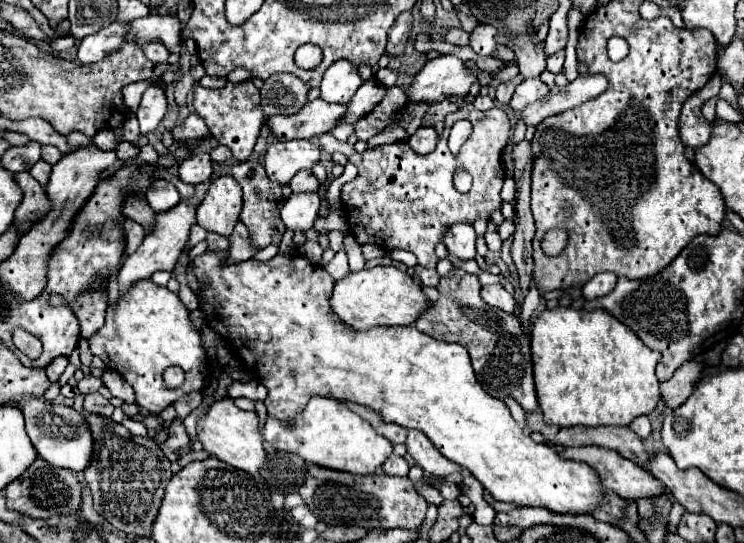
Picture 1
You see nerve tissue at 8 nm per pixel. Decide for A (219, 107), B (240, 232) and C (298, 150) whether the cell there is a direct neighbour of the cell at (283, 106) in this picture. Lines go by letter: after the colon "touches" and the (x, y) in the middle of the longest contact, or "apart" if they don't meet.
A: touches (260, 103)
B: apart
C: apart

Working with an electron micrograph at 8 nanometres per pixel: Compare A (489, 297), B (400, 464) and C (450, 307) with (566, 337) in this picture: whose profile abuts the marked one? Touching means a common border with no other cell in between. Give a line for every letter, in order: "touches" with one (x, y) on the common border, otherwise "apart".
A: apart
B: apart
C: touches (533, 371)

